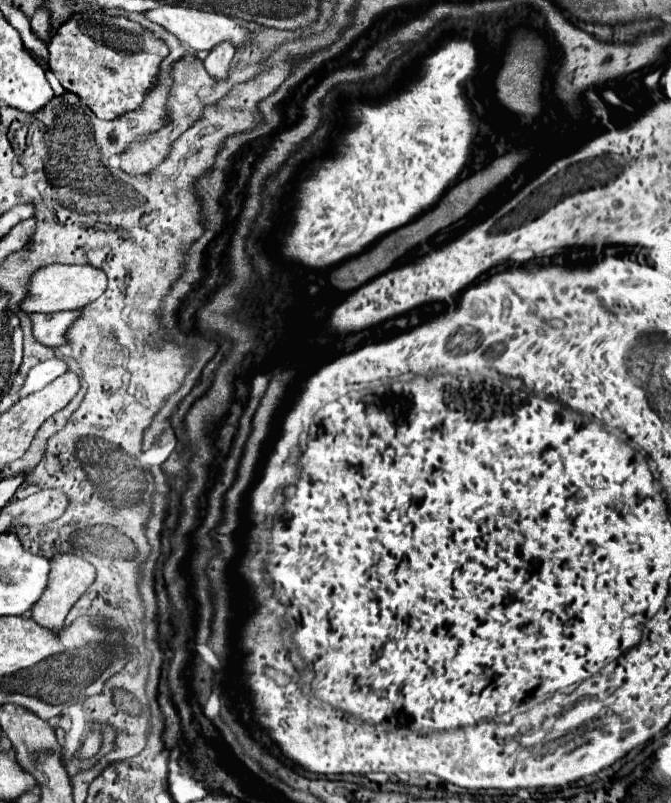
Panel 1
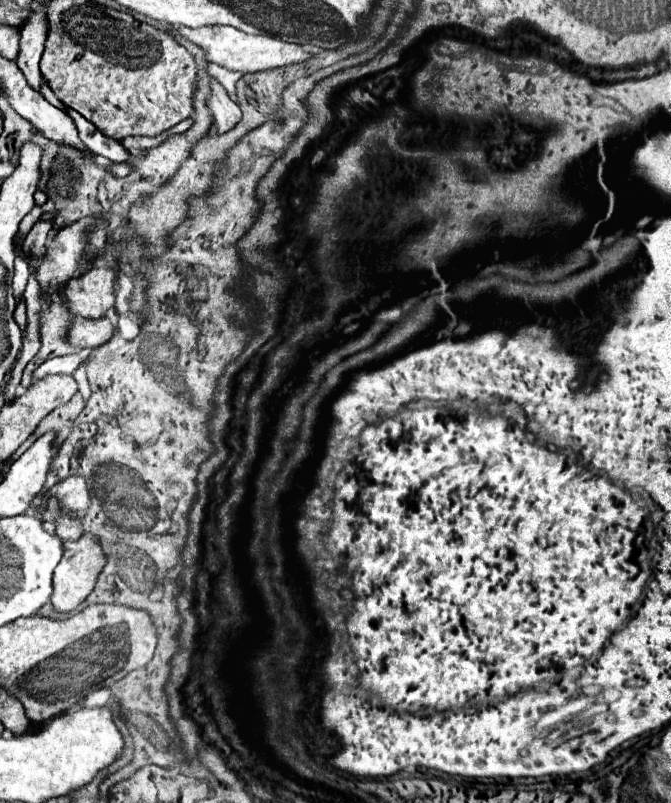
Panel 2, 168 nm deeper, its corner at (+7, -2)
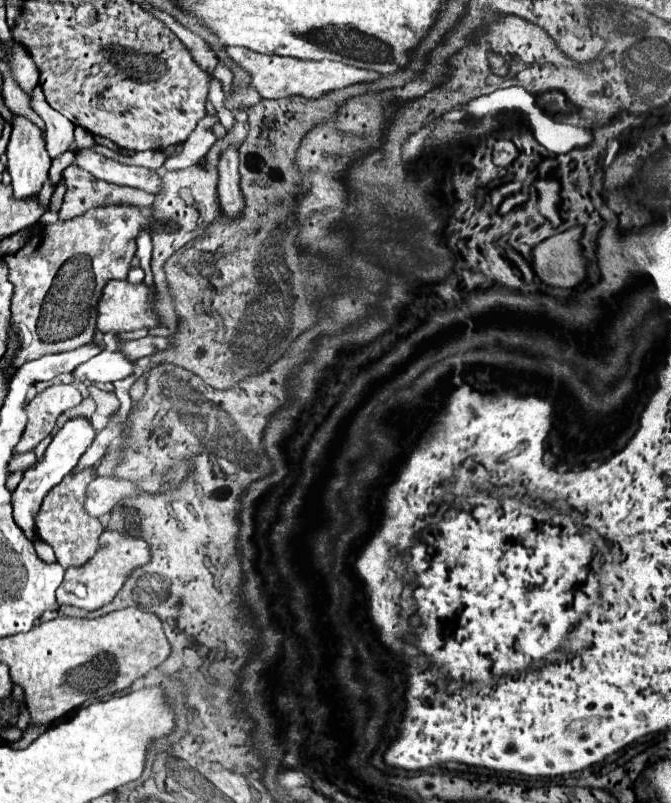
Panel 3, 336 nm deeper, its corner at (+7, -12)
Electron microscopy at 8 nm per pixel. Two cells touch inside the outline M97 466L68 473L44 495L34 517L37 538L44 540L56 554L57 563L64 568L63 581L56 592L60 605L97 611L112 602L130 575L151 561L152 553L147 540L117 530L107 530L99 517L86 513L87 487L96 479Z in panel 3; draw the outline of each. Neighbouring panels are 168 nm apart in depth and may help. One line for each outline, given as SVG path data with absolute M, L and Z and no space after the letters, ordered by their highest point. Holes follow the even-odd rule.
M97 466L68 473L54 488L44 495L40 509L34 517L37 538L44 540L56 554L57 563L66 571L70 567L79 568L92 559L100 548L100 535L105 529L99 517L86 513L87 487L96 479Z
M107 530L100 535L100 548L86 564L79 568L70 567L56 592L60 605L73 606L87 611L97 611L112 602L130 575L151 561L152 553L147 540L117 530Z

